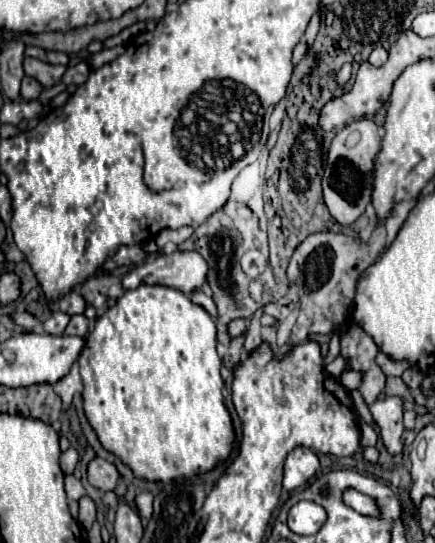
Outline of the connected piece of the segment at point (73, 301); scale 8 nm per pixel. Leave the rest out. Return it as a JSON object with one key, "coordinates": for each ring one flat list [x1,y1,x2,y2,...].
{"coordinates":[[70,291,66,295,62,295,58,299,58,309,68,313,68,315,76,315,76,313,84,313,84,307,86,307,86,301,82,299,80,293,76,291]]}

